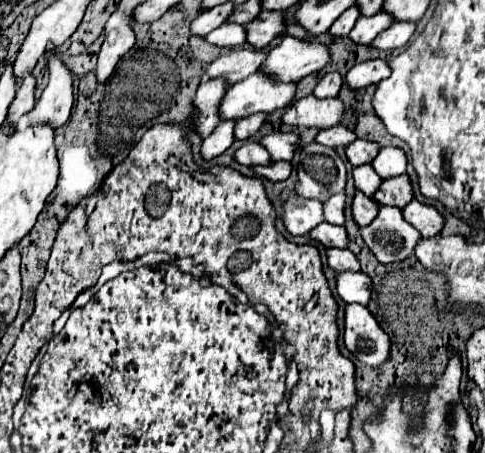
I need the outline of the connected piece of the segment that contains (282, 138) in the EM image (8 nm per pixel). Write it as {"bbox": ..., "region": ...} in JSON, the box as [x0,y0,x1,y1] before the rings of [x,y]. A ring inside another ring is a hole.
{"bbox":[260,131,300,161],"region":[[[276,131],[262,137],[260,143],[270,151],[272,161],[292,161],[300,145],[300,135],[294,131]]]}

